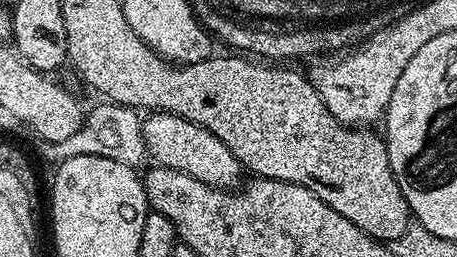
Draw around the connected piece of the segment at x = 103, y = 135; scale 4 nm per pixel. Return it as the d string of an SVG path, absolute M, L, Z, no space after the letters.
M110 101L100 102L100 107L95 107L86 112L83 124L77 129L77 133L65 137L65 141L57 141L46 148L47 155L54 161L72 159L73 157L109 157L109 161L121 161L121 165L129 165L136 169L142 168L143 162L148 162L147 146L143 140L143 119L140 112L133 107L122 107L120 103Z

